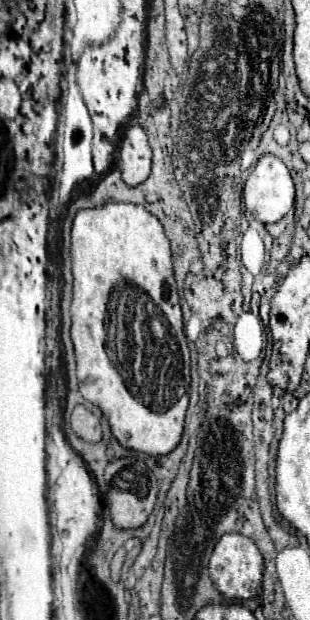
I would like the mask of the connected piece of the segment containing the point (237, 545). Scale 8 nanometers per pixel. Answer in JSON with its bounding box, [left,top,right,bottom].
[209,532,263,600]

